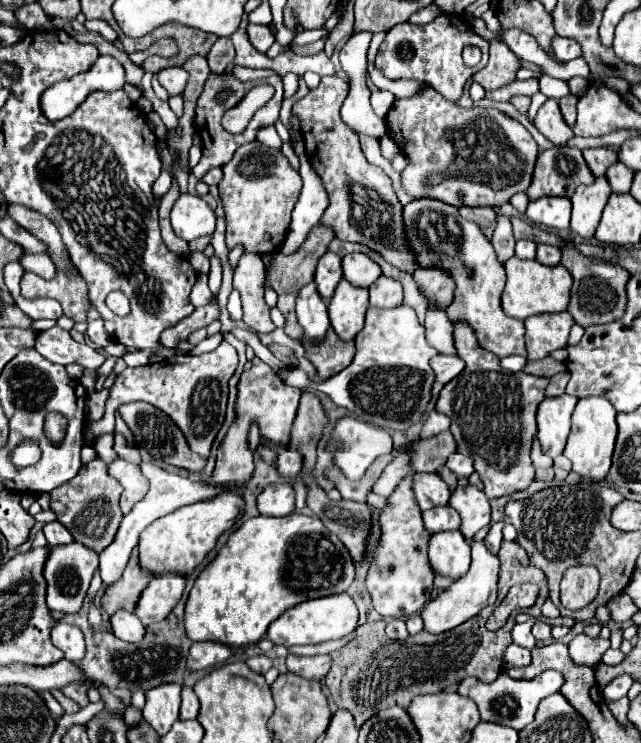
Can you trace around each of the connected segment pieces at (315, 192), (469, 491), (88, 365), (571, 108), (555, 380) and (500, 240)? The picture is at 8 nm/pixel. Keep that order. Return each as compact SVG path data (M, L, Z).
M300 154L300 176L304 182L304 188L300 192L300 198L292 212L290 232L286 234L286 240L282 242L280 252L282 254L294 254L300 250L302 242L310 234L312 226L316 226L322 217L322 212L328 206L328 194L322 186L322 180L312 170L308 158Z
M472 484L458 486L448 502L462 518L460 532L466 540L472 540L472 536L490 524L490 504L484 496L484 492Z
M54 326L50 330L38 332L36 346L34 346L46 360L54 364L80 364L84 368L84 388L88 392L94 392L96 382L96 370L104 362L104 356L100 356L92 346L78 344L70 332L62 330L60 326Z
M572 94L564 96L564 98L558 100L558 104L560 104L560 110L562 110L566 124L572 126L576 122L576 96L572 96Z
M568 370L554 374L554 376L550 378L548 388L546 388L546 396L562 396L568 380L570 380L570 372L568 372Z
M494 208L496 214L498 214L498 226L494 230L494 236L492 236L492 246L498 254L498 260L504 264L508 258L514 256L514 236L512 236L512 226L510 226L510 220L506 216L500 214L500 208Z

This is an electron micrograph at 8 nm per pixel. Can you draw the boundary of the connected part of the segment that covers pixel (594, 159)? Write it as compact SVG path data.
M588 148L582 154L584 154L584 158L586 158L594 176L604 176L606 168L618 160L616 152L610 150L610 148Z

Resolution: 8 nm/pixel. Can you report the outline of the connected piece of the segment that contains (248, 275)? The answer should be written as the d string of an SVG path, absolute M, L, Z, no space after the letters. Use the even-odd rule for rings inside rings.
M242 254L234 270L234 288L242 296L242 320L256 332L274 330L270 320L270 306L264 302L264 280L266 272L260 256Z

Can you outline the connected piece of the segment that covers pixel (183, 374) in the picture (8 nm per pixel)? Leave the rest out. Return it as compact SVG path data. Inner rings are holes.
M224 340L216 350L208 354L200 356L182 354L156 364L146 364L142 368L126 368L116 376L116 382L110 390L110 398L106 402L104 416L96 422L90 422L88 430L94 436L100 436L100 428L102 432L114 432L114 412L126 402L142 400L168 414L176 422L176 426L184 432L190 448L202 458L208 458L212 442L224 422L228 380L236 372L236 366L238 366L236 348Z

